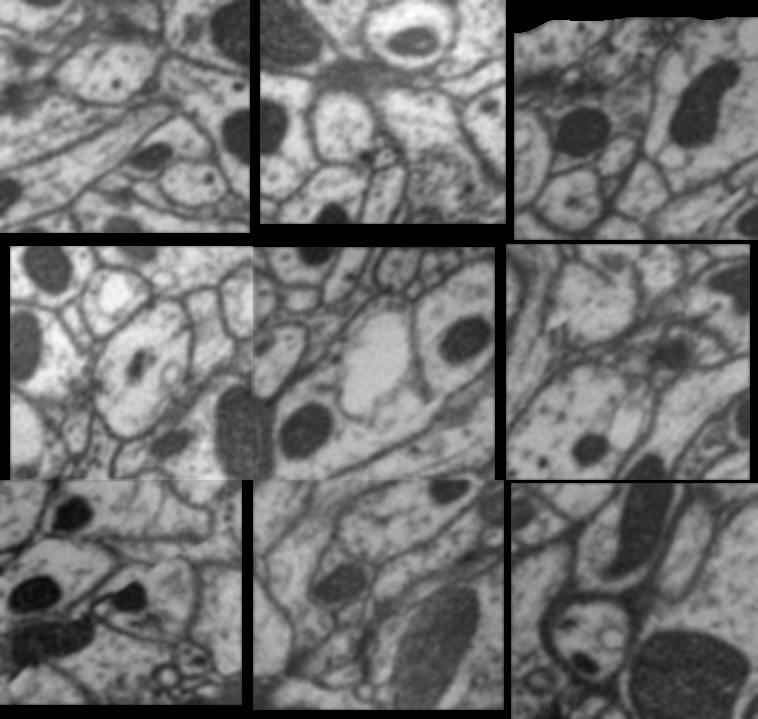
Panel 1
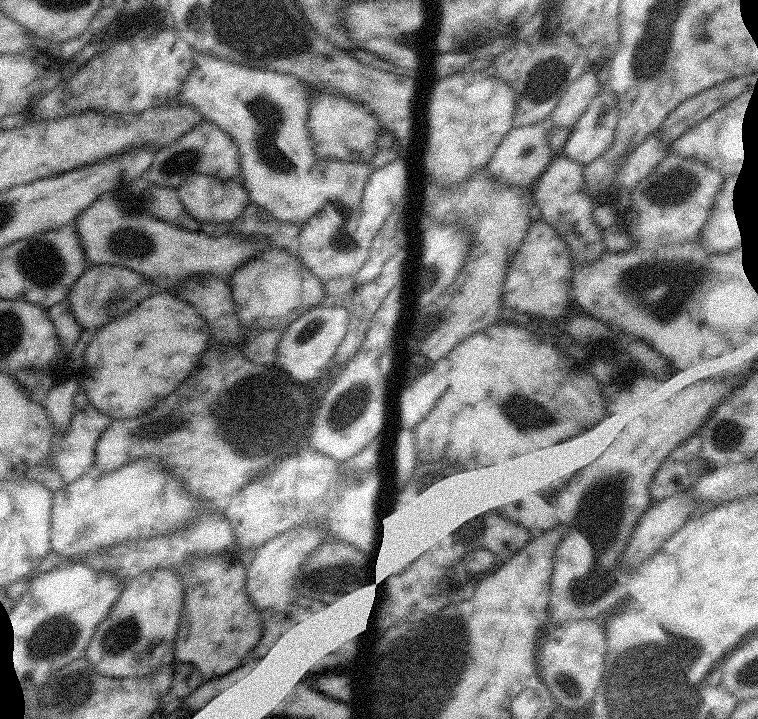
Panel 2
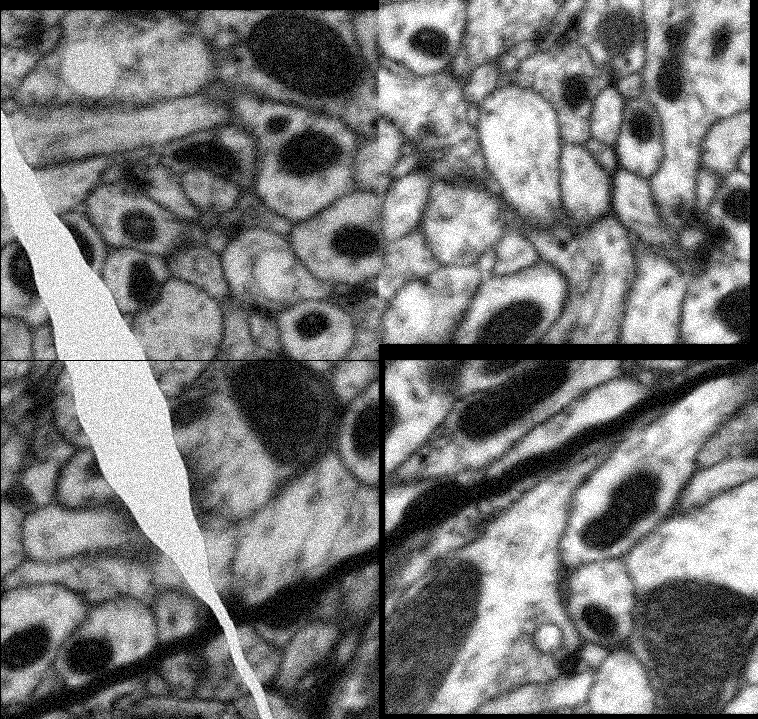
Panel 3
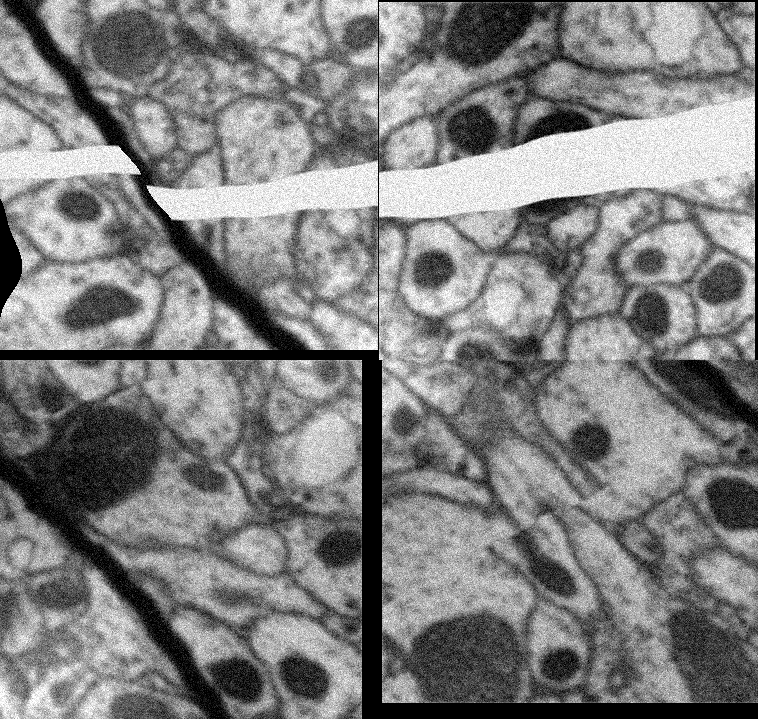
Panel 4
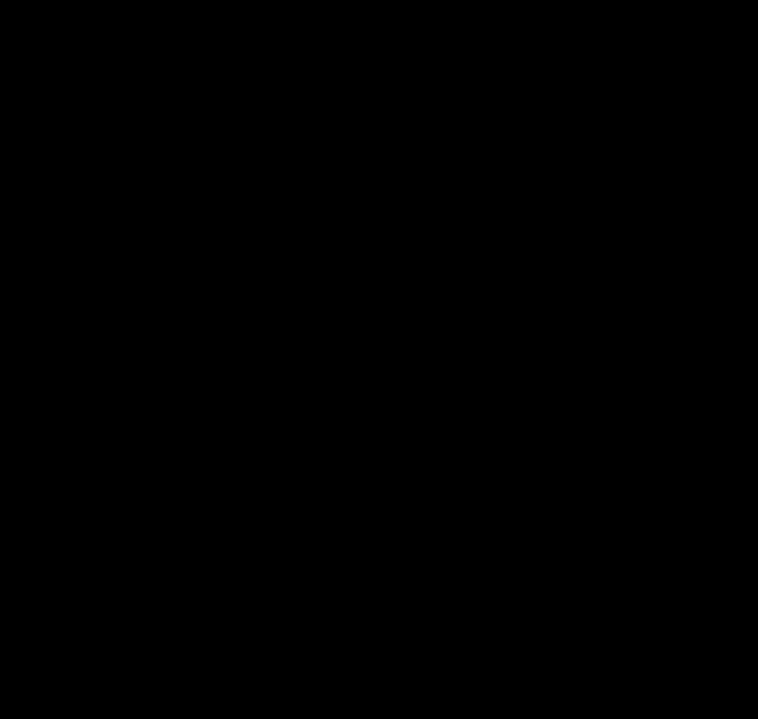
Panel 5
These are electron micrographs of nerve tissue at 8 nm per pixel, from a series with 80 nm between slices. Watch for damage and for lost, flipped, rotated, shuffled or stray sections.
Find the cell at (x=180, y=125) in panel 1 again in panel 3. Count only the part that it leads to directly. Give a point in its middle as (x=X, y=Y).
(x=229, y=154)

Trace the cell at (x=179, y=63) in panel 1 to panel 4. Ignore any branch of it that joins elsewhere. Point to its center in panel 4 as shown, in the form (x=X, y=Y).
(x=476, y=139)

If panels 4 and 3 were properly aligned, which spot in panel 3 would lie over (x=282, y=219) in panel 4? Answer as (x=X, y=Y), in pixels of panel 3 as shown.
(x=510, y=187)

